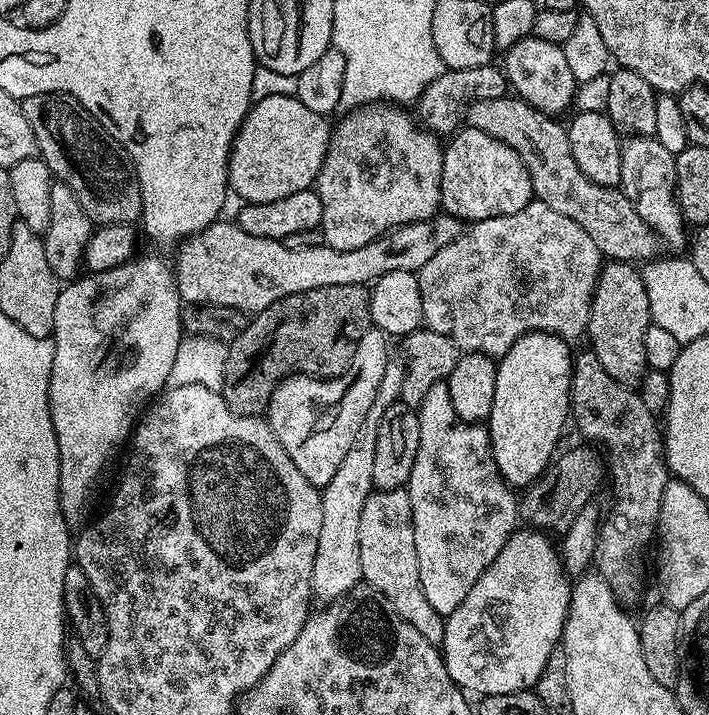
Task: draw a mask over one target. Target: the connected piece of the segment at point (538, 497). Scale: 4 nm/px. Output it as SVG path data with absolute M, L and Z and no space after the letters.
M592 446L584 447L588 448L572 448L565 456L557 455L550 465L550 470L527 489L528 497L519 501L518 516L523 523L524 520L528 523L525 525L529 529L539 530L544 534L568 533L574 518L578 518L578 510L593 503L592 495L599 490L600 483L605 483L606 480L606 460L601 453L599 456Z

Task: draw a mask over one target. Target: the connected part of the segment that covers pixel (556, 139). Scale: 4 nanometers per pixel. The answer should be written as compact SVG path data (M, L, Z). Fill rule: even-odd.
M505 94L493 100L477 100L466 109L467 127L482 130L490 134L490 138L498 138L498 142L510 146L514 154L522 158L522 166L526 166L530 174L533 197L546 202L550 210L558 214L566 214L566 218L578 222L578 226L582 226L582 230L586 230L586 234L594 238L594 246L598 246L601 257L612 262L655 261L658 256L656 251L661 251L662 248L656 233L642 222L642 218L638 218L638 210L634 210L634 206L625 198L620 188L598 186L596 182L590 182L590 178L586 178L582 170L578 170L578 162L574 162L574 153L570 150L567 127L563 123L560 125L560 122L557 117L539 112L534 106L530 106L525 100L512 94Z

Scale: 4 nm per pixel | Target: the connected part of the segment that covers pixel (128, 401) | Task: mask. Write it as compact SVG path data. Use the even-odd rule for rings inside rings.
M140 254L114 270L84 274L61 287L58 294L58 306L54 306L54 330L50 337L52 343L56 346L54 362L51 365L52 373L50 374L50 414L54 422L54 434L58 438L60 509L69 529L80 530L89 523L90 517L93 515L92 503L96 500L96 491L99 490L100 483L103 482L104 475L108 472L108 467L115 462L116 451L120 447L123 449L129 443L142 413L149 407L153 397L167 385L170 370L174 367L174 358L178 358L178 346L182 339L182 311L180 312L180 308L182 309L182 301L176 289L176 273L173 265L169 261L167 264L160 256L143 256L143 254Z

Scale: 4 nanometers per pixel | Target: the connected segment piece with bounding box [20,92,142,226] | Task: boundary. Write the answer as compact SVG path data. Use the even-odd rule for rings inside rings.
M63 92L34 94L30 98L20 101L20 109L22 114L26 114L26 118L34 130L39 159L46 162L46 166L59 183L70 186L70 190L74 190L74 198L78 198L78 202L82 202L82 210L86 210L93 225L132 224L141 219L140 183L136 177L136 168L132 164L131 158L128 157L127 150L73 96L65 96Z

